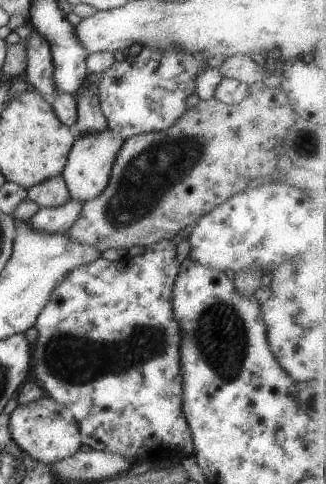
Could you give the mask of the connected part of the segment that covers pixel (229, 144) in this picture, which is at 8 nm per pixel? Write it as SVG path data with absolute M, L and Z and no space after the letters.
M255 82L236 104L224 104L213 96L189 106L167 129L141 132L129 136L118 149L111 166L109 181L93 199L83 202L79 217L65 232L75 241L93 246L99 253L110 247L129 252L144 249L149 244L170 240L183 227L222 204L234 193L245 190L255 177L266 179L276 174L279 163L274 147L280 145L289 126L294 122L294 111L285 92L279 86L270 87Z

